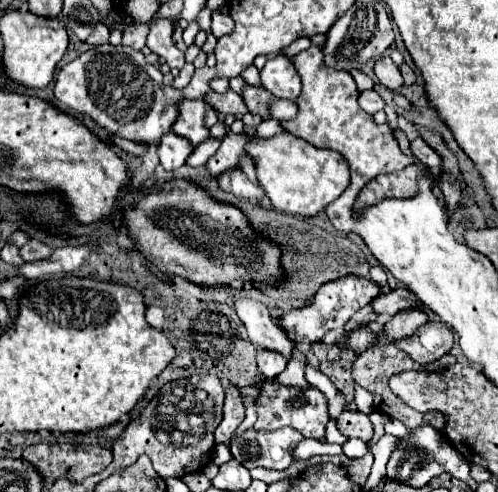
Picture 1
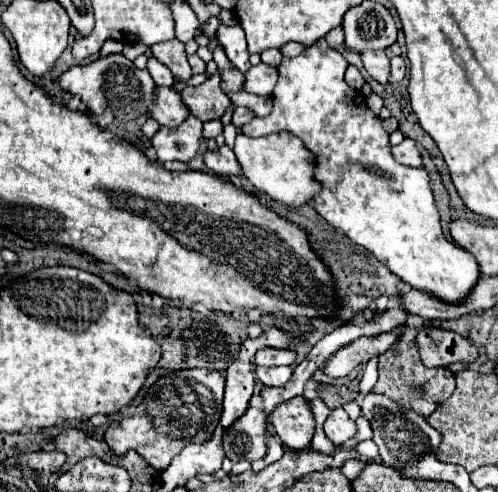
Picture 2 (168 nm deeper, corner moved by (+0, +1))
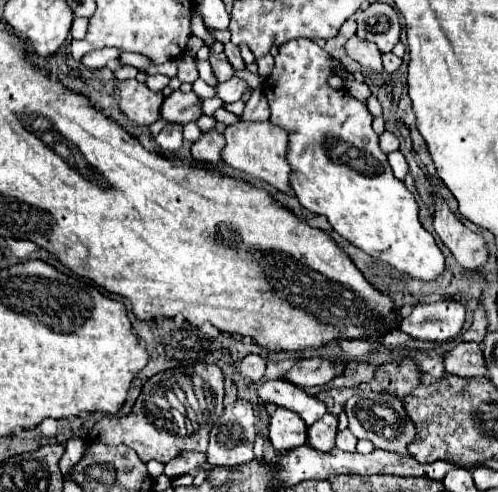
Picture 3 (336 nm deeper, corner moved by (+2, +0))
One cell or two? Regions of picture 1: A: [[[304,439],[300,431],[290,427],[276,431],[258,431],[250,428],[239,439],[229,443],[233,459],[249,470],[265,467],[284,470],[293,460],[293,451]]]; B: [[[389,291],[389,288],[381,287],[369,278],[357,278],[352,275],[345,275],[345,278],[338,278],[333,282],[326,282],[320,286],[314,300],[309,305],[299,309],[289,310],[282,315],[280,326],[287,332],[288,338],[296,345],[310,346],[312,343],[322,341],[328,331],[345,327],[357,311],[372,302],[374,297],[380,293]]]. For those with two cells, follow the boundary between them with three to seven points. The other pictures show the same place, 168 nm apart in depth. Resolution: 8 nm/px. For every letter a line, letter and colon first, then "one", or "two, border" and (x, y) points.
A: one
B: one

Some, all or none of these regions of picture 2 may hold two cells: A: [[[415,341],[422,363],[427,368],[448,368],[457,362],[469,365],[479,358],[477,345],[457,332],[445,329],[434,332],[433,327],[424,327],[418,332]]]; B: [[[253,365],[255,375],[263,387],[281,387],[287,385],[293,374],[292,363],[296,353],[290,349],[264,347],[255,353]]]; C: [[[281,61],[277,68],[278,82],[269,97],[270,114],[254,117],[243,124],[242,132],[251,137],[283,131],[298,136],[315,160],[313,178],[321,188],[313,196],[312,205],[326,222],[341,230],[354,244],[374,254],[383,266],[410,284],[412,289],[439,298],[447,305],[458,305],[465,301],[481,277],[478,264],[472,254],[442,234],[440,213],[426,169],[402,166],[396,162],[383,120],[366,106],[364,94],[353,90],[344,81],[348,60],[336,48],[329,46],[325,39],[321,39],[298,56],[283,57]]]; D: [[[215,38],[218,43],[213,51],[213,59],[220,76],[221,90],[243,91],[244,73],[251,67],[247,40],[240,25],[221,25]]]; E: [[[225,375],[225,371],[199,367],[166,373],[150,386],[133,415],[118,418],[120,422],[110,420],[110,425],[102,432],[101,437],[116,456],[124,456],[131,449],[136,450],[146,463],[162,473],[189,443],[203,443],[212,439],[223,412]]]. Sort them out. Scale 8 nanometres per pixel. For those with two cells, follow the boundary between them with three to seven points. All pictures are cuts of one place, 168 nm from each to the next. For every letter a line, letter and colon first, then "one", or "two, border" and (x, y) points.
A: one
B: two, border (290, 365), (259, 365), (255, 368)
C: one
D: two, border (217, 37), (227, 59), (243, 73)
E: one

